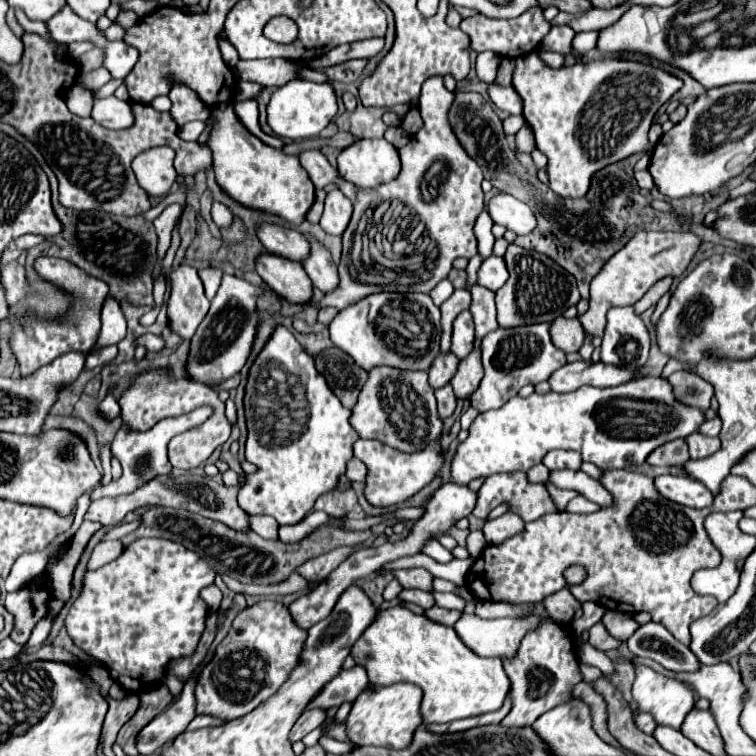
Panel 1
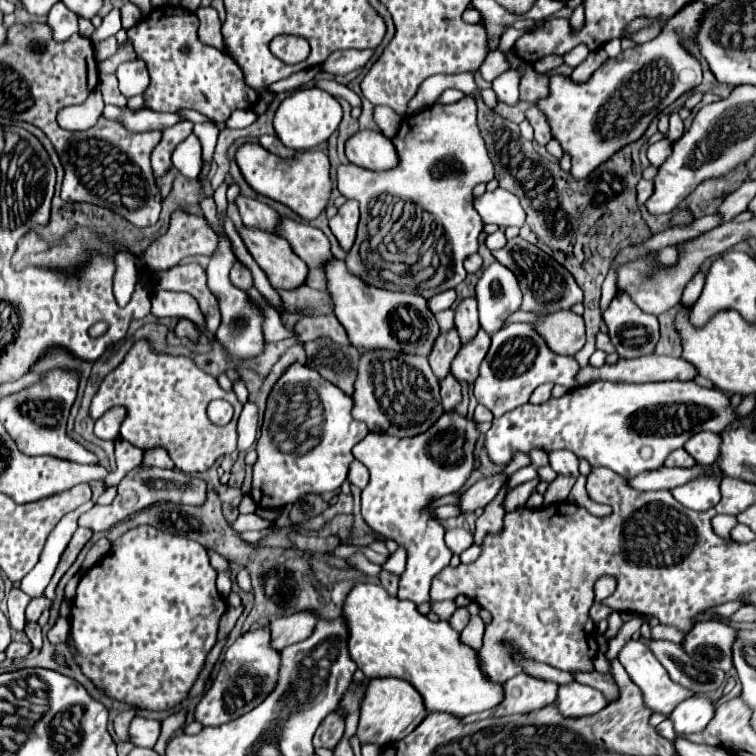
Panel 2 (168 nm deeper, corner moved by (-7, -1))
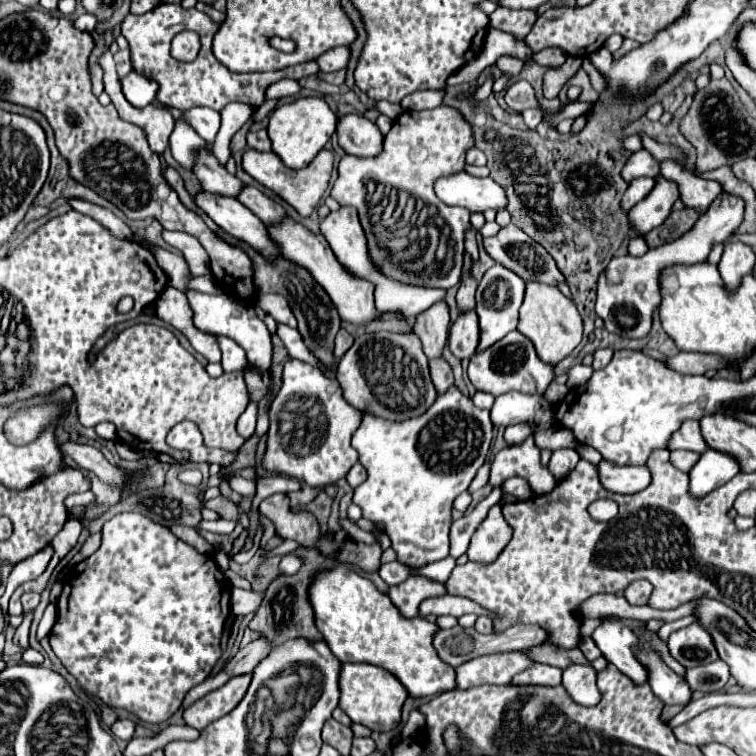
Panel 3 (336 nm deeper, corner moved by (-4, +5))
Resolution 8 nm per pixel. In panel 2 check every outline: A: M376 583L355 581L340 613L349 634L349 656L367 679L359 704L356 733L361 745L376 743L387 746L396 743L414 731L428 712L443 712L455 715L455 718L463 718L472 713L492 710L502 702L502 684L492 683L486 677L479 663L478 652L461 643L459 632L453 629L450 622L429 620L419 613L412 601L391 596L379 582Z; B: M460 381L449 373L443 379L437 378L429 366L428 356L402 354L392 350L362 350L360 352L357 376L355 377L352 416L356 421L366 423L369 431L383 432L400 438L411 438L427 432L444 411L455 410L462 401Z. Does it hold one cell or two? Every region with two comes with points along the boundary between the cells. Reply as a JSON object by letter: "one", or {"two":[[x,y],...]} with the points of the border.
{"A":{"two":[[367,680],[374,677],[387,676],[405,679],[420,694],[427,712]]},"B":{"two":[[440,379],[438,381],[439,394],[441,406],[444,410]]}}

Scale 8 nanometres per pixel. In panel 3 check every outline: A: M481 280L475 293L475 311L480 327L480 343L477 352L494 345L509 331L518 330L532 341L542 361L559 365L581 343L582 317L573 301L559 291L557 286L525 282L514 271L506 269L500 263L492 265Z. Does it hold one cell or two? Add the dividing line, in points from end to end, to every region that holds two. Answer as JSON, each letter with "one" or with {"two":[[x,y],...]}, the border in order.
{"A":{"two":[[525,282],[524,295],[518,310],[517,329]]}}

